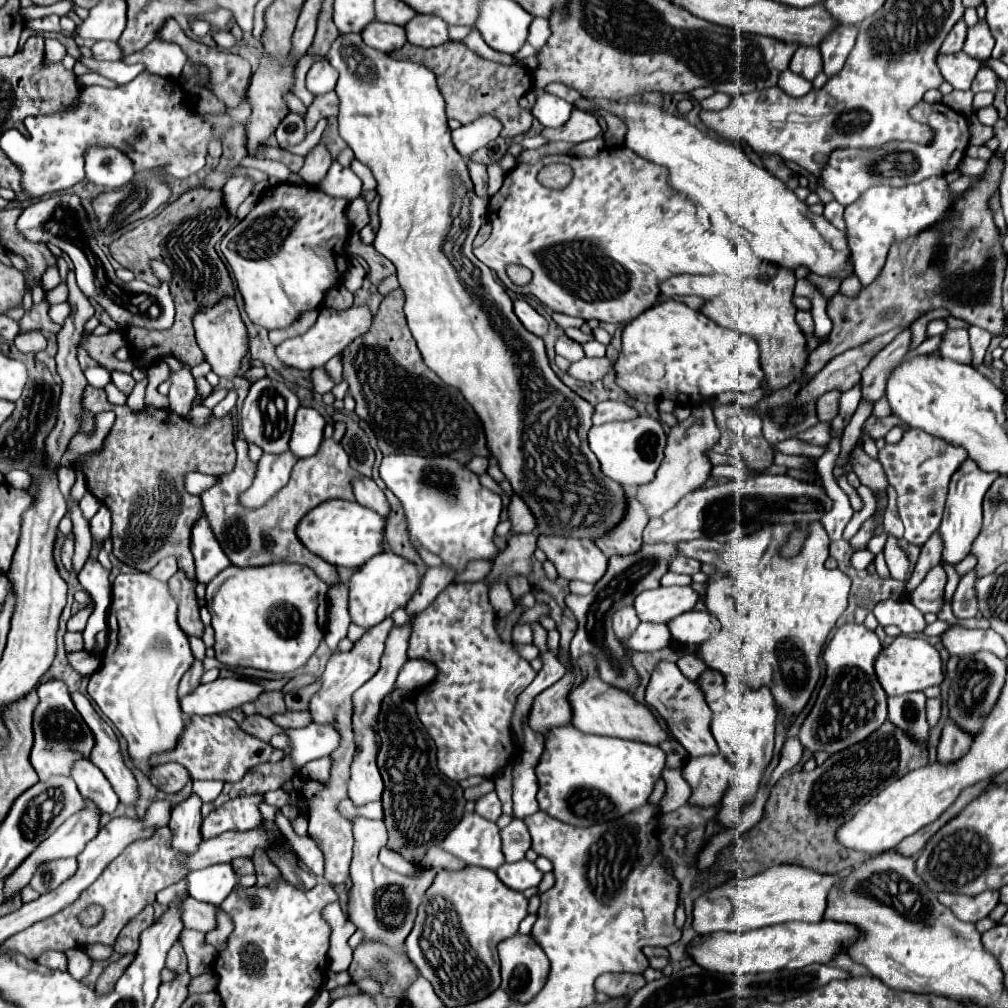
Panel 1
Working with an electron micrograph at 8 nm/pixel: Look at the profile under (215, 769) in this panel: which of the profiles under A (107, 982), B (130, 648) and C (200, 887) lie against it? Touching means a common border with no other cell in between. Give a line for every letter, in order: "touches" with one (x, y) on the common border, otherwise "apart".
A: apart
B: touches (172, 748)
C: apart

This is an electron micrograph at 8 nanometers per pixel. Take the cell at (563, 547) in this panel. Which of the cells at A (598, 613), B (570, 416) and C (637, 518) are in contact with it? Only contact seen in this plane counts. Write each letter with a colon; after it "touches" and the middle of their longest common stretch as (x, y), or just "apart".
A: touches (605, 571)
B: touches (567, 537)
C: touches (601, 550)

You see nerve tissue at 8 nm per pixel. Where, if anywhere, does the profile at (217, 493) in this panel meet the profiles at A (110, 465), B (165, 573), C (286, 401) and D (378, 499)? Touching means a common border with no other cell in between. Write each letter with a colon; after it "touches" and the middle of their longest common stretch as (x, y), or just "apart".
A: touches (236, 458)
B: apart
C: touches (245, 439)
D: touches (352, 486)

